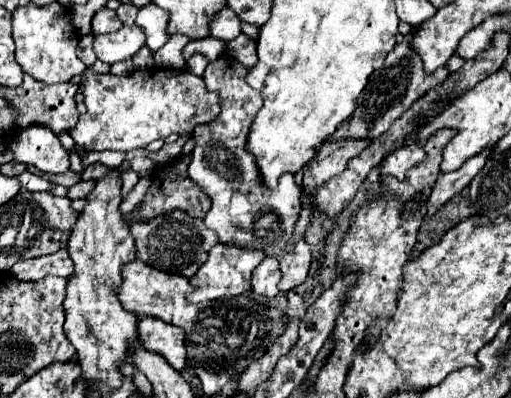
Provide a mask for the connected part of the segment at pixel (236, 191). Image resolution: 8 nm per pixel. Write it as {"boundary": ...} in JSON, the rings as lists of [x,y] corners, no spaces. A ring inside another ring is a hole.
{"boundary":[[[224,55],[208,63],[202,77],[210,91],[220,93],[222,113],[212,123],[194,129],[196,147],[192,151],[188,173],[212,199],[212,209],[204,217],[206,227],[218,233],[222,245],[262,245],[266,255],[280,257],[282,281],[278,287],[280,291],[290,291],[304,283],[310,269],[310,249],[306,241],[298,241],[286,251],[286,245],[290,245],[292,239],[292,229],[300,217],[302,191],[294,177],[280,177],[274,191],[260,185],[260,171],[256,169],[254,157],[246,151],[246,139],[256,113],[262,109],[262,97],[246,83],[246,73],[248,67],[238,61],[224,63]],[[234,197],[242,199],[242,211],[232,211]]]}

